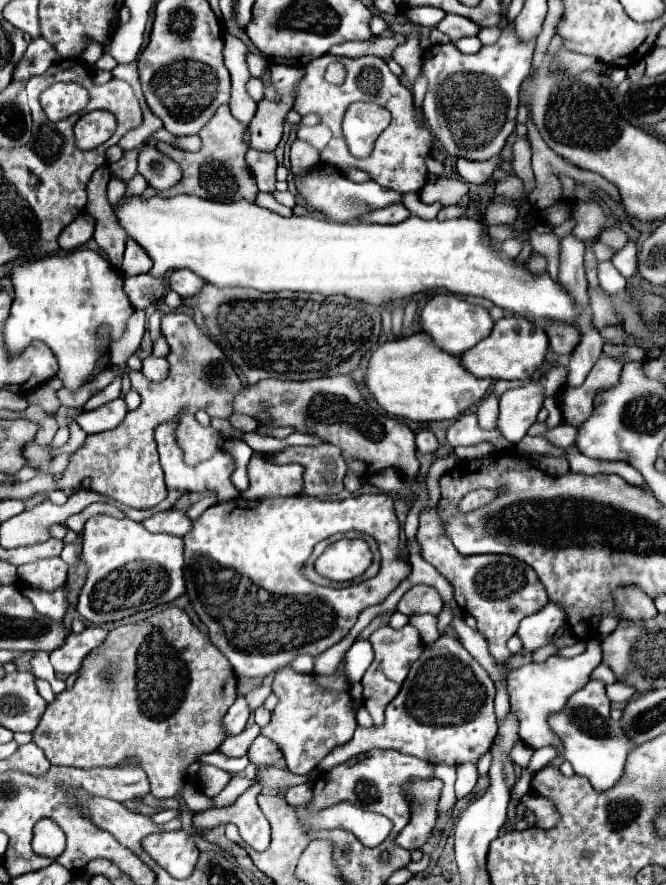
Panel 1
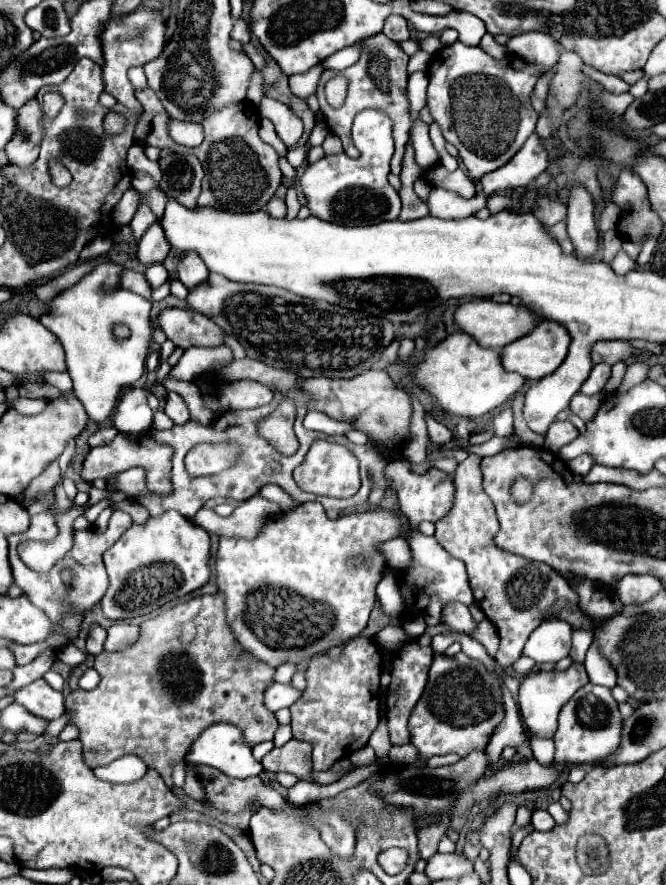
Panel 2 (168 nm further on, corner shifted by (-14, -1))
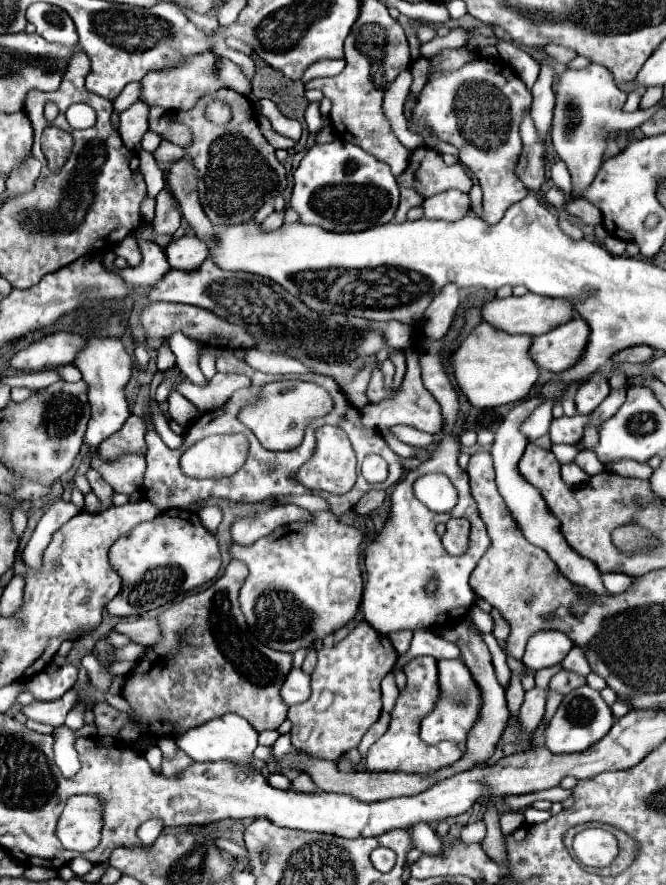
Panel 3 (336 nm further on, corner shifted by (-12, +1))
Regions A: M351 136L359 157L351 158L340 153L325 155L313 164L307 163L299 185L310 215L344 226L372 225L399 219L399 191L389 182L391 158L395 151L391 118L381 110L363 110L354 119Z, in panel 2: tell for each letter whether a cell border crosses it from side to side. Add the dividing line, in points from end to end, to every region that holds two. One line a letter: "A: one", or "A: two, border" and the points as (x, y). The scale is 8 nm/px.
A: one

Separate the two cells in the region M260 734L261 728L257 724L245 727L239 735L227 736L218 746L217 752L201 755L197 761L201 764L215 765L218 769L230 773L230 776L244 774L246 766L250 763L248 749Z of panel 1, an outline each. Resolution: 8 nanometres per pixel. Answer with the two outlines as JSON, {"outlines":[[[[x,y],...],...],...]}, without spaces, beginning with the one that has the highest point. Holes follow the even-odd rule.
{"outlines":[[[[257,724],[245,727],[239,735],[227,736],[227,739],[218,746],[217,752],[230,758],[247,756],[250,744],[260,734],[261,728]]],[[[210,752],[205,755],[201,755],[197,761],[201,764],[215,765],[218,769],[222,769],[223,771],[230,773],[230,776],[244,774],[246,766],[250,763],[248,756],[230,758],[219,752]]]]}

